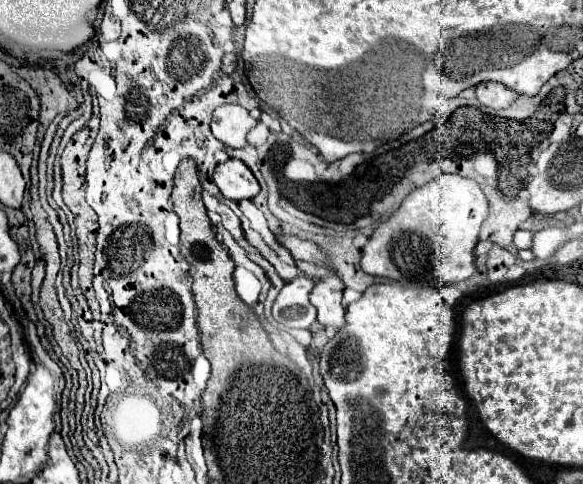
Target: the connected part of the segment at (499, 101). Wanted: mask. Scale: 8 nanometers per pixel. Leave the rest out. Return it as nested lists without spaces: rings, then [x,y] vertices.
[[[497,81],[479,83],[475,89],[477,89],[479,103],[485,107],[491,107],[491,109],[505,109],[519,97],[519,93],[515,93],[513,89],[505,87],[503,83],[497,83]]]

